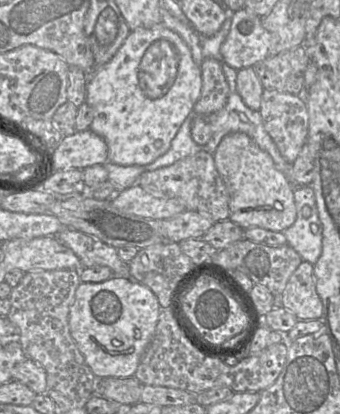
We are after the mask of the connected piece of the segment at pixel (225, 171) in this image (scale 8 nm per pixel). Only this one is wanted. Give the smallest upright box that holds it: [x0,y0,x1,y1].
[214,132,296,232]

